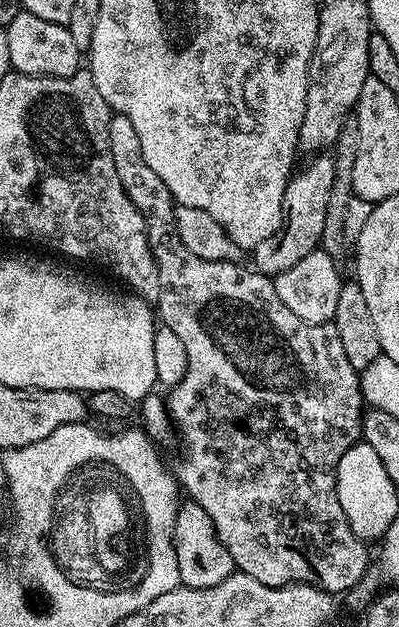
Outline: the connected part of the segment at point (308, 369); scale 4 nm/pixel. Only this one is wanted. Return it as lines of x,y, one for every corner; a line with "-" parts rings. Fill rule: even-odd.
119,114
113,115
110,122
110,154
114,154
114,170
118,170
118,182
122,182
122,190
138,206
146,226
146,238
152,251
154,262
158,266
158,290
154,297
158,305
158,316
163,327
174,330
182,347
186,350
186,374
182,382
171,385
167,393
166,403
168,414
178,425
178,436
184,439
184,457
174,467
177,485
182,489
183,495
189,500
198,502
206,514
210,514
210,522
214,522
214,530
218,530
218,538
226,550
230,550
233,565
239,571
250,574
250,578
258,578
266,586
281,588
287,584
313,584
324,592
333,594
347,594
358,581
365,579
368,572
369,545
358,539
354,530
350,530
350,522
346,522
346,514
338,502
336,491
336,471
338,462
342,462
342,454
350,450
362,440
362,422
366,405
360,393
360,374
350,366
346,358
346,349
342,346
342,338
338,338
336,325
311,324
302,322
298,314
293,314
282,298
278,298
275,279
264,276
251,267
243,268
243,263
224,261
207,261
198,258
192,251
186,250
175,228
176,201
172,199
170,190
166,190
166,182
146,166
146,158
142,158
142,145
138,142
138,134
130,118
-
216,436
220,440
228,440
228,444
216,444

